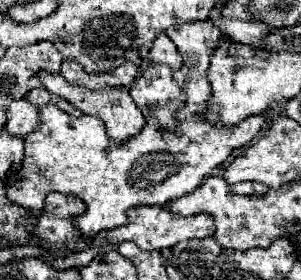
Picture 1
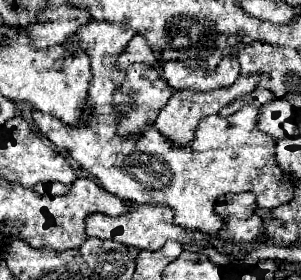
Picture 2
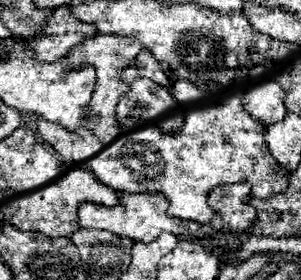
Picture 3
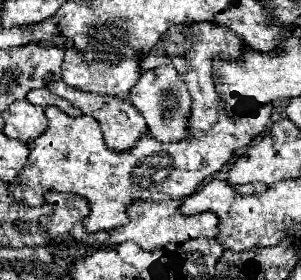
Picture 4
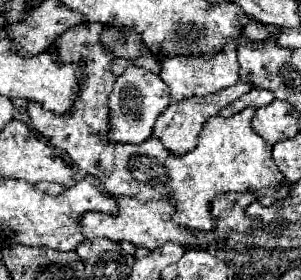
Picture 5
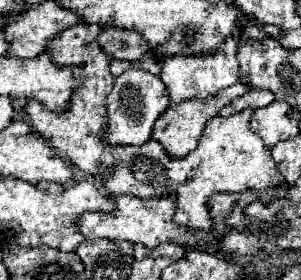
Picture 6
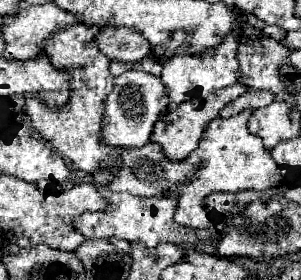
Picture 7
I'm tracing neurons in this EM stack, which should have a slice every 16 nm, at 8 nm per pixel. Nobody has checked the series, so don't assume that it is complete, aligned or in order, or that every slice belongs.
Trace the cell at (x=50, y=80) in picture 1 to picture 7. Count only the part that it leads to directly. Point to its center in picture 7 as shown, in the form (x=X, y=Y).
(x=177, y=138)

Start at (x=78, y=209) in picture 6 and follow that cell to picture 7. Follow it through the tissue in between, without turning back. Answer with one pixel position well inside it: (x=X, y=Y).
(x=20, y=214)

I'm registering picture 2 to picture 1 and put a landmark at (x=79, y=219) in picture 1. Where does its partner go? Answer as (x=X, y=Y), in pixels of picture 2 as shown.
(x=221, y=219)

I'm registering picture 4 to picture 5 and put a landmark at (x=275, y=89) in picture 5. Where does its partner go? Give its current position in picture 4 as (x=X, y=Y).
(x=25, y=89)

